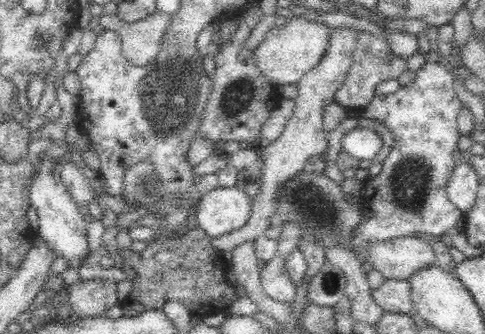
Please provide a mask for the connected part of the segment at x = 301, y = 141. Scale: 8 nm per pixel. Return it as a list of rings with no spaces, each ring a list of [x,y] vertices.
[[[335,27],[330,29],[329,45],[320,59],[318,65],[299,80],[297,97],[294,98],[295,109],[293,117],[289,119],[281,137],[273,141],[267,147],[256,146],[258,156],[263,160],[263,171],[261,171],[261,188],[257,198],[252,203],[252,215],[249,222],[239,230],[228,235],[211,238],[211,246],[219,252],[232,252],[245,241],[256,241],[257,237],[265,235],[270,230],[271,215],[277,205],[277,191],[285,183],[285,180],[299,173],[303,166],[308,163],[307,159],[318,156],[328,149],[327,134],[322,128],[323,109],[334,101],[334,97],[343,85],[346,73],[350,70],[352,53],[355,51],[357,35],[359,30],[354,28]]]

